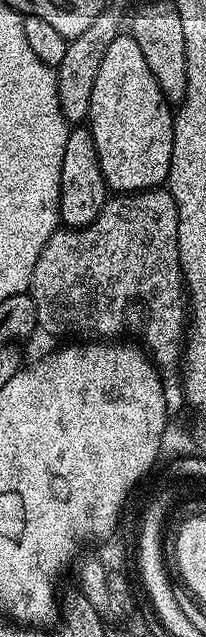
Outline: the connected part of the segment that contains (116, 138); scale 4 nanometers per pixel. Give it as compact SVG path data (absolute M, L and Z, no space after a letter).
M130 34L116 36L102 57L102 66L98 66L98 78L94 78L94 94L90 94L87 118L104 180L113 193L146 192L150 188L161 187L167 181L174 142L173 119L173 109L162 94L154 74L150 74L150 66L146 66L142 46L138 46L138 42Z

